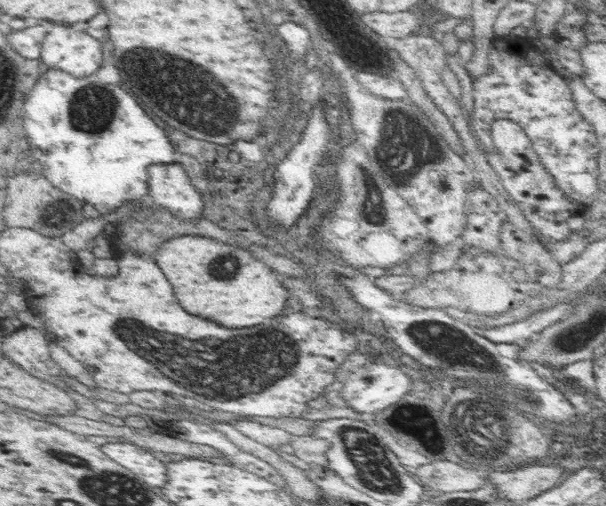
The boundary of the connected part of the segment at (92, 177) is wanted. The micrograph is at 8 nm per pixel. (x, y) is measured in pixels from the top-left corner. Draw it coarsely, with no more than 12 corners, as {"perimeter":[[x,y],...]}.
{"perimeter":[[45,69],[23,127],[42,175],[101,217],[175,147],[127,91]]}

